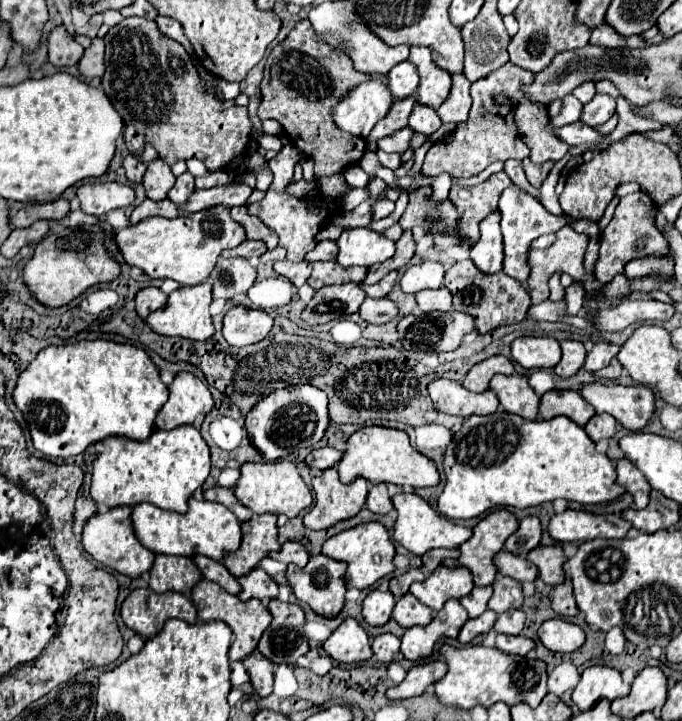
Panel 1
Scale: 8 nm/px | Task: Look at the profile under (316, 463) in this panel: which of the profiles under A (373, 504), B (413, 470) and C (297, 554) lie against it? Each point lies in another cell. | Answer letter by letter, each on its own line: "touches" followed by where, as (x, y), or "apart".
A: apart
B: touches (340, 459)
C: apart

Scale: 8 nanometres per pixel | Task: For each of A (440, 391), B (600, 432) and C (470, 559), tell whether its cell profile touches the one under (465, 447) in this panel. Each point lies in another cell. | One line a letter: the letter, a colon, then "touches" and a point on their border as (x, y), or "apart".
A: touches (481, 415)
B: touches (588, 435)
C: touches (498, 508)

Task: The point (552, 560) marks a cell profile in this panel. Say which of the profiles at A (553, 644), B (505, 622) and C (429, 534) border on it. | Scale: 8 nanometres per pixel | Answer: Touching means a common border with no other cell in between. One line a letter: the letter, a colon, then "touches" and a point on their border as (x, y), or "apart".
A: apart
B: apart
C: apart

